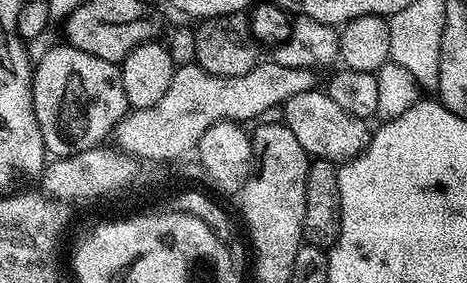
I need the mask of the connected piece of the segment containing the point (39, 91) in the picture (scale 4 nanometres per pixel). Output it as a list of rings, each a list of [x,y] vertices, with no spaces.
[[[64,42],[50,48],[43,59],[36,61],[33,69],[33,109],[43,134],[46,153],[53,158],[74,156],[88,148],[98,147],[104,141],[101,139],[108,137],[125,113],[130,111],[120,67],[112,60],[95,58],[95,54],[87,54]]]

